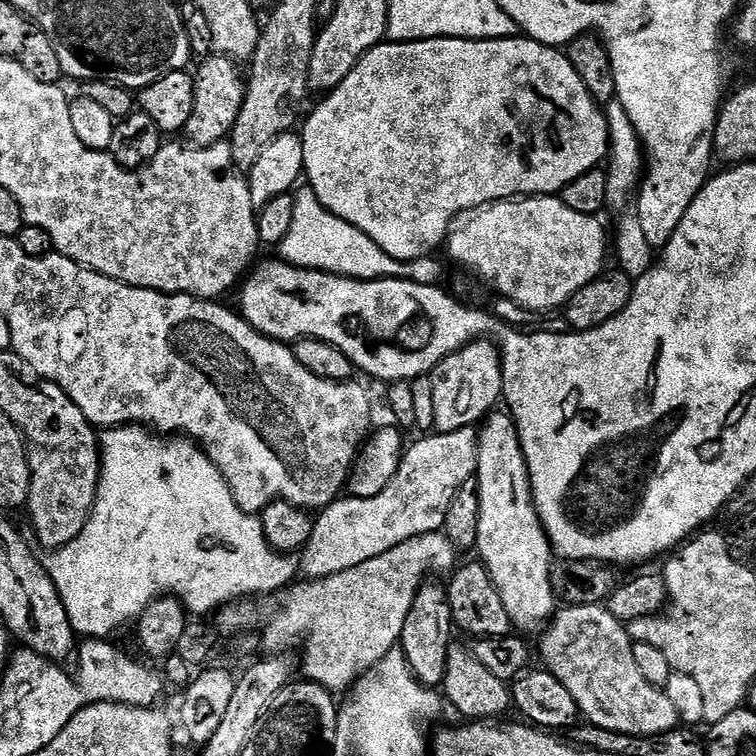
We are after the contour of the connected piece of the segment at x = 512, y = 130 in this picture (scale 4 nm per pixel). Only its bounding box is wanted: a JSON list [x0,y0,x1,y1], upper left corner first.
[299,36,608,261]

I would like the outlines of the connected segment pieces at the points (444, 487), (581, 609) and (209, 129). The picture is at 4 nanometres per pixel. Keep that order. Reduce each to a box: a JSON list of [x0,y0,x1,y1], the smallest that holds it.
[[298,427,478,580],[540,604,681,736],[183,54,245,146]]

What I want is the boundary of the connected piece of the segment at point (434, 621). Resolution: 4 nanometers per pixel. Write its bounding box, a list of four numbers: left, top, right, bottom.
[398,582,454,689]

